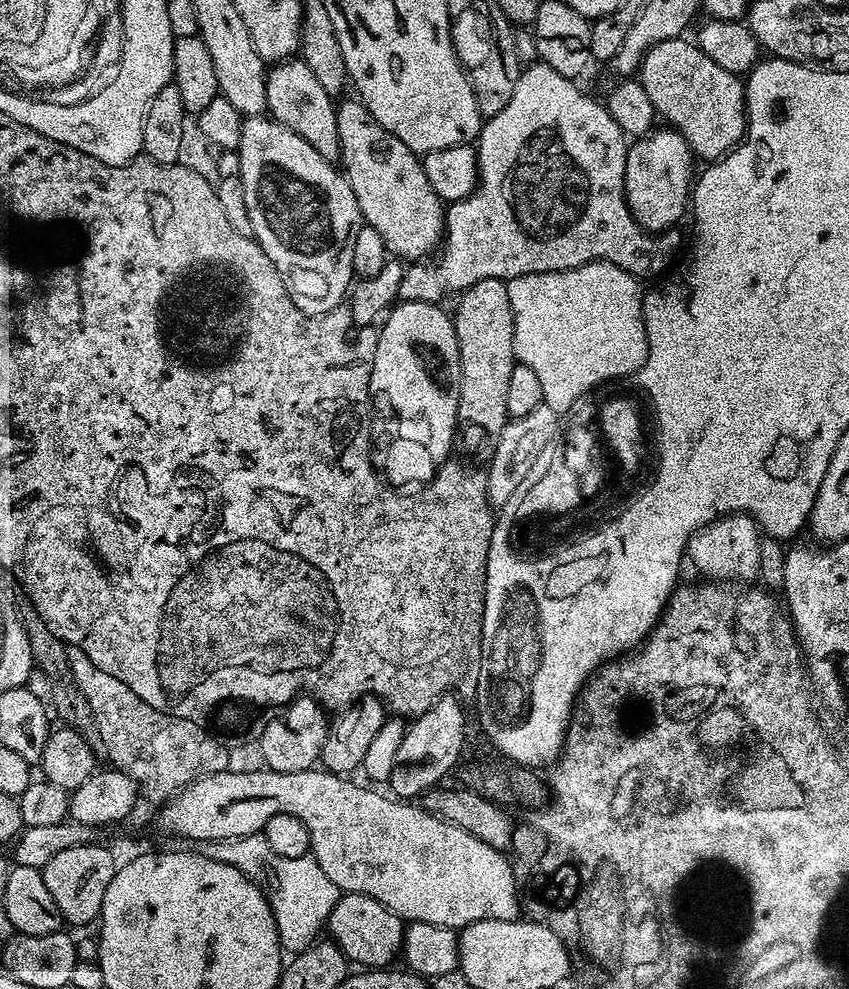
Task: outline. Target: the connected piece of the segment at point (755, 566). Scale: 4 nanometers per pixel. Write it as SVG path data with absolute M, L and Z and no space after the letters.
M724 514L711 520L697 530L690 538L686 549L687 559L701 572L701 577L716 582L755 581L759 577L759 546L762 539L761 529L747 514Z

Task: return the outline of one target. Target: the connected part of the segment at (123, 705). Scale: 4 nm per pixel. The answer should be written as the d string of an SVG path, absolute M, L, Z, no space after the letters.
M68 648L68 658L77 686L90 702L90 724L102 738L107 763L126 773L136 783L143 799L145 796L148 800L167 802L203 776L229 771L229 749L209 729L186 722L186 718L174 718L161 708L142 702L126 682L94 666L82 650Z

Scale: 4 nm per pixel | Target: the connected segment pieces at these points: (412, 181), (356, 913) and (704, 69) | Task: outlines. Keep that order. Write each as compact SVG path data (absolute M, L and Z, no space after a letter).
M341 99L336 105L339 163L350 182L350 190L354 190L354 198L358 198L360 219L378 230L382 242L386 242L389 257L404 262L423 261L431 257L441 243L445 205L438 194L434 194L421 157L411 152L406 142L398 142L394 134L387 132L359 99L351 99Z
M346 892L328 916L327 935L333 944L337 944L344 957L356 966L368 970L384 970L389 967L392 959L401 955L404 946L405 921L400 919L382 902L370 898L361 892Z
M691 39L658 42L658 46L644 55L638 79L657 113L669 120L665 121L686 138L693 153L704 162L720 159L743 141L748 126L744 110L745 81L737 73L722 70L718 62L706 58Z

